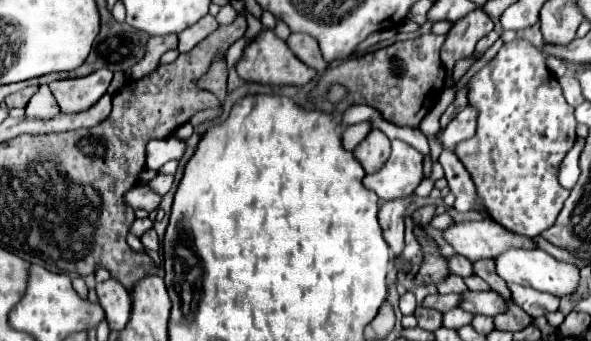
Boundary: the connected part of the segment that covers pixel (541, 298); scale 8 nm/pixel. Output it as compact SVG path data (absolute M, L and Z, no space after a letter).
M510 285L512 289L512 301L516 301L516 305L520 305L530 317L542 317L546 313L558 311L560 299L552 297L548 293L524 287L524 285Z

